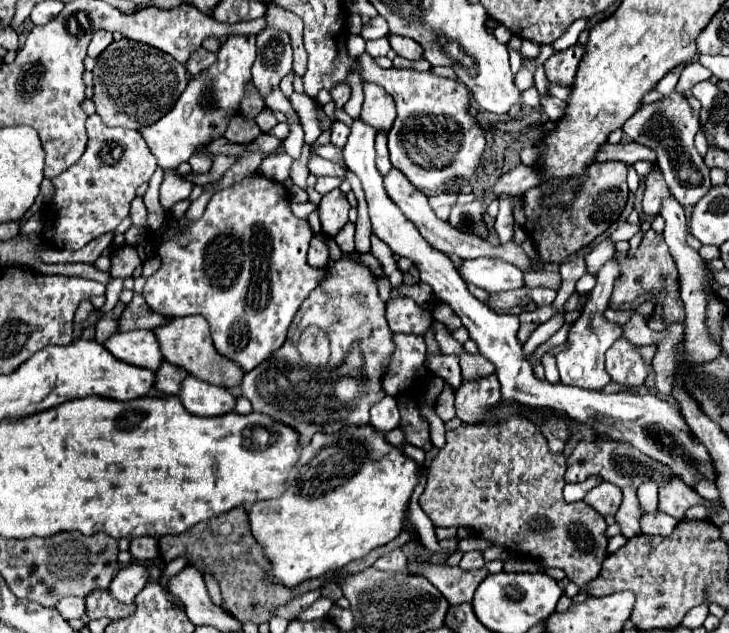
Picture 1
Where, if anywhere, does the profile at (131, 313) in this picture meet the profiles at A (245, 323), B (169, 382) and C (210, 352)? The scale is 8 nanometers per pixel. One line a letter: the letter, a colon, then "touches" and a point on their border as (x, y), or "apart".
A: touches (152, 308)
B: apart
C: touches (163, 325)

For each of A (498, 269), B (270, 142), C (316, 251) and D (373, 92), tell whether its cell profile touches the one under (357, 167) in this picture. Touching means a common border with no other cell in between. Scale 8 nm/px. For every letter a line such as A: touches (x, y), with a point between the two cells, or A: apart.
A: touches (460, 276)
B: apart
C: apart
D: touches (368, 125)

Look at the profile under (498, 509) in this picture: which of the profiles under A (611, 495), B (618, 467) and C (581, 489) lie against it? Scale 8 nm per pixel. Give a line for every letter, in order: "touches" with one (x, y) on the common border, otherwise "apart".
A: touches (593, 509)
B: touches (565, 471)
C: touches (566, 499)

